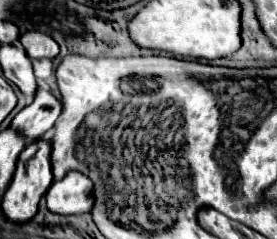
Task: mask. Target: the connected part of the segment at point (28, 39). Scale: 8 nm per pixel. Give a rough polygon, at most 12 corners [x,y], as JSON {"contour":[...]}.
{"contour":[[40,32],[20,42],[32,60],[58,56],[58,44]]}

